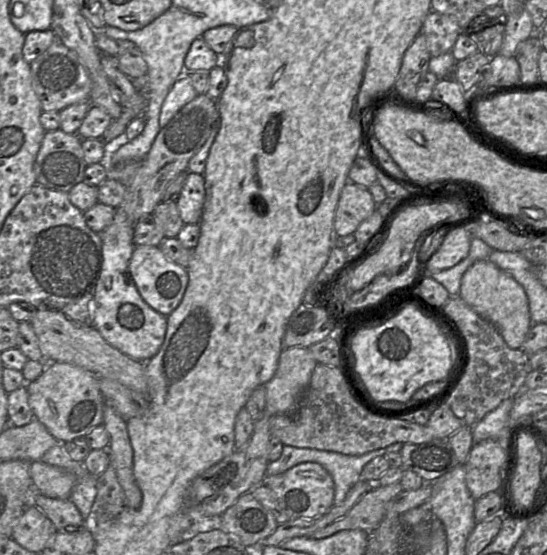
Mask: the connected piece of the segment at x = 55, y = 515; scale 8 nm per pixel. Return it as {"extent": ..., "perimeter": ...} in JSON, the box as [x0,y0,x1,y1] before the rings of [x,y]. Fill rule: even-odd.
{"extent":[35,493,85,531],"perimeter":[[[38,493],[35,504],[52,521],[57,530],[68,531],[67,525],[75,525],[77,531],[79,526],[85,523],[80,511],[70,499],[50,498]]]}

